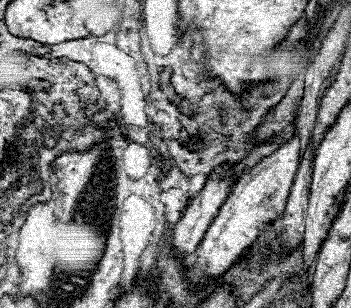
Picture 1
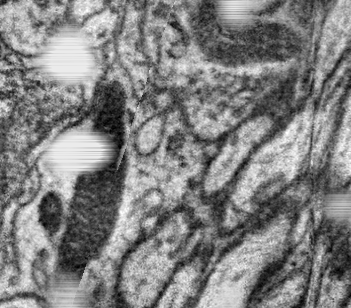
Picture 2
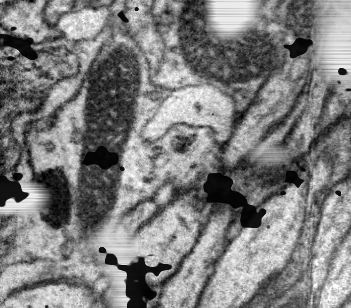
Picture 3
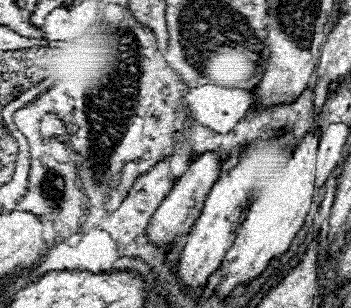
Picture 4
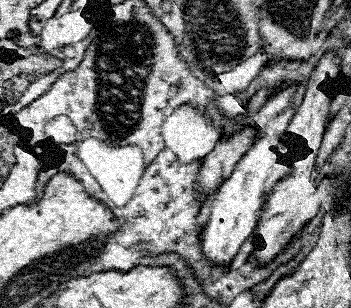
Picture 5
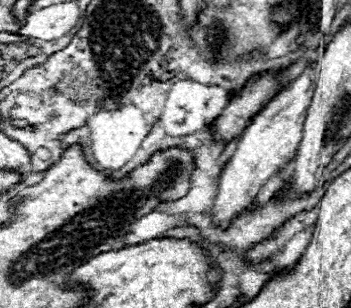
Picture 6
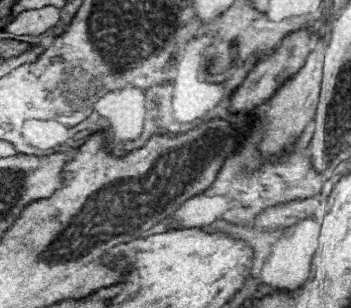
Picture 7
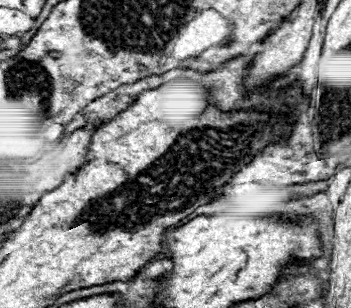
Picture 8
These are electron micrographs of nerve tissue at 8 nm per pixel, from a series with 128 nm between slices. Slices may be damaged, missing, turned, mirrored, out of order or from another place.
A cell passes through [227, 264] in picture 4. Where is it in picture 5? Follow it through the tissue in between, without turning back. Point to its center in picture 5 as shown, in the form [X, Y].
[296, 199]

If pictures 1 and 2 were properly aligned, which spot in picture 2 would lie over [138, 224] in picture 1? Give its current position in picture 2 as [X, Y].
[142, 213]

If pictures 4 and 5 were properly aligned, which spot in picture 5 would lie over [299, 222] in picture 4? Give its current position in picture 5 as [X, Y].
[305, 232]

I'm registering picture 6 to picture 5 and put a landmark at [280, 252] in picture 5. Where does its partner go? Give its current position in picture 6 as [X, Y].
[274, 242]

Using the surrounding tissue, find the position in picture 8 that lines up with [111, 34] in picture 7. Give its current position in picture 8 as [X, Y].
[102, 37]

